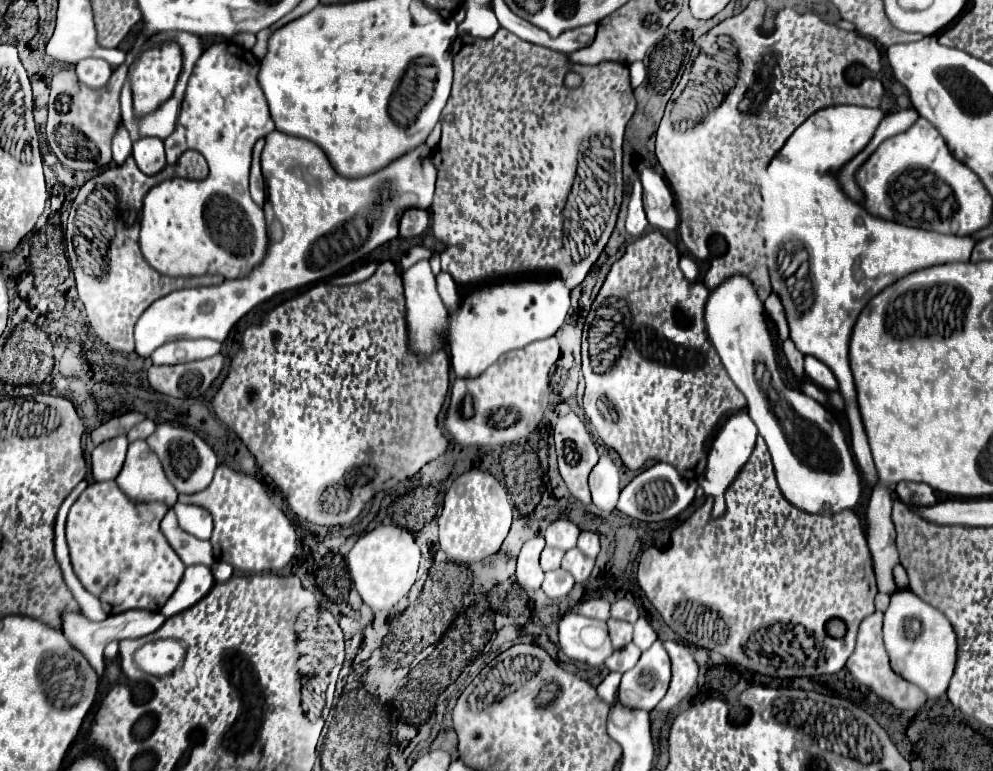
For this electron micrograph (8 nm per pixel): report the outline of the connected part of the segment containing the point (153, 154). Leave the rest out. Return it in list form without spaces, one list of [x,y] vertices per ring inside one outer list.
[[[143,138],[133,144],[133,158],[143,174],[157,174],[165,168],[165,150],[163,140]]]

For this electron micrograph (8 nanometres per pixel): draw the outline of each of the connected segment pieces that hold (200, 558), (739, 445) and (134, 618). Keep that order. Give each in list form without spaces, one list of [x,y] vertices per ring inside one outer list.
[[[169,510],[165,514],[165,518],[161,522],[161,532],[165,534],[167,542],[177,552],[177,556],[183,560],[185,566],[191,566],[191,564],[211,566],[215,562],[213,554],[211,554],[211,542],[197,540],[195,536],[189,536],[187,532],[183,532],[177,524],[177,516],[173,510]]]
[[[741,410],[737,414],[733,414],[717,432],[709,456],[707,456],[707,470],[705,470],[705,480],[701,482],[701,488],[705,490],[707,496],[715,498],[715,506],[713,506],[713,516],[721,516],[725,512],[725,500],[723,494],[725,490],[731,486],[731,482],[737,478],[737,474],[741,472],[741,468],[747,464],[753,448],[755,448],[755,440],[757,440],[757,426],[753,424],[751,416]]]
[[[129,610],[117,616],[109,616],[103,622],[91,622],[87,620],[81,612],[63,612],[61,614],[61,630],[65,638],[83,652],[83,656],[93,664],[99,676],[105,674],[105,664],[103,664],[103,648],[111,641],[121,641],[125,639],[136,639],[147,636],[155,632],[159,626],[163,626],[165,618],[159,612],[149,612],[149,610]]]

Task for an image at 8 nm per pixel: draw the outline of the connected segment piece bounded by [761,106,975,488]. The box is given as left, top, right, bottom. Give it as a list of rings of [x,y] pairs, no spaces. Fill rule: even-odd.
[[[829,106],[811,114],[791,134],[779,154],[769,162],[761,180],[761,196],[765,206],[763,222],[765,228],[769,228],[771,232],[767,240],[771,260],[777,252],[775,226],[797,226],[793,232],[809,252],[809,268],[815,290],[815,302],[811,310],[803,314],[799,314],[797,310],[787,310],[787,298],[779,296],[787,314],[791,340],[801,354],[815,356],[835,374],[839,382],[839,392],[847,402],[847,418],[851,424],[851,450],[859,466],[861,478],[871,488],[879,482],[879,478],[861,424],[855,384],[847,358],[853,324],[865,304],[883,288],[897,282],[901,276],[935,264],[967,262],[975,246],[975,240],[971,236],[937,234],[931,230],[911,228],[873,216],[843,192],[837,180],[839,170],[869,144],[883,118],[883,110],[865,106]]]

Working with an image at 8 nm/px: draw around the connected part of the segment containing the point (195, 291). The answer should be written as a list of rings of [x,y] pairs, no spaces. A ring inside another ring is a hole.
[[[273,130],[265,140],[261,168],[267,180],[263,210],[269,248],[263,262],[253,268],[249,276],[225,280],[219,286],[177,290],[153,302],[135,326],[135,352],[141,358],[147,358],[165,342],[181,338],[211,338],[223,342],[235,322],[257,304],[279,292],[325,280],[353,264],[357,258],[367,256],[365,250],[371,250],[371,244],[353,244],[343,236],[343,224],[351,222],[357,214],[375,218],[383,216],[381,222],[375,222],[375,234],[389,234],[389,228],[399,228],[399,218],[407,208],[431,206],[437,170],[431,162],[431,148],[427,144],[413,148],[379,172],[363,178],[343,178],[333,170],[325,152],[311,140],[289,136],[279,130]],[[385,182],[389,182],[389,190],[393,198],[397,198],[397,202],[387,200],[387,208],[375,206],[379,200],[379,188]]]

